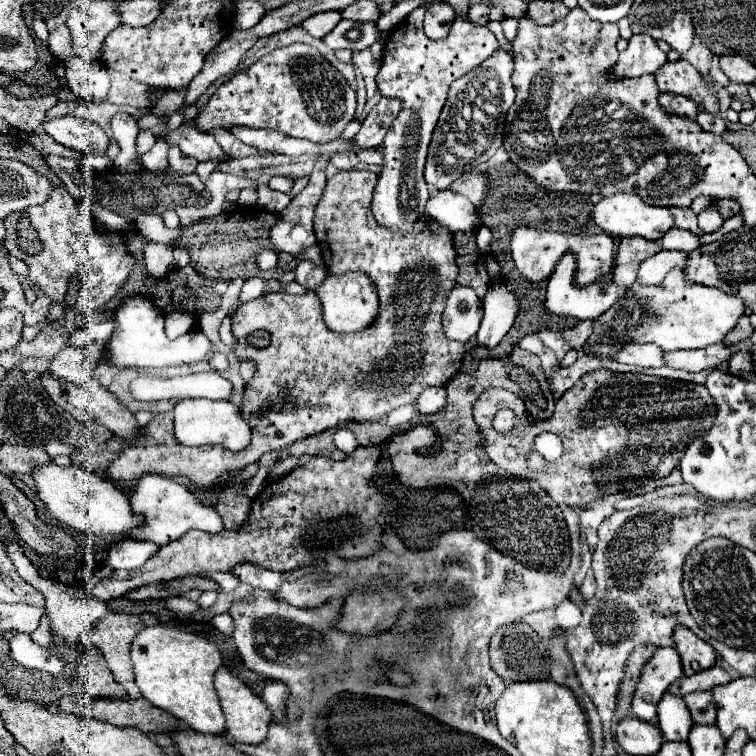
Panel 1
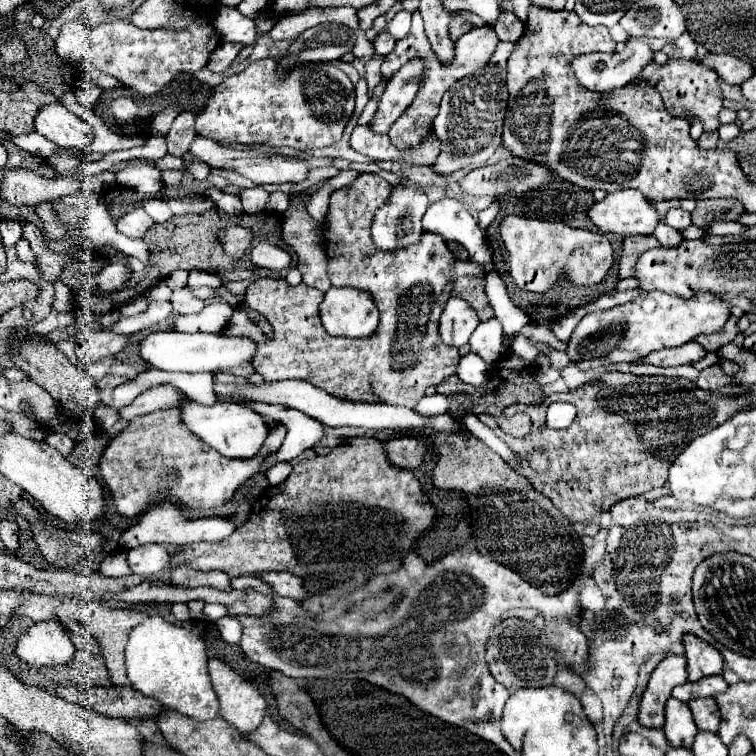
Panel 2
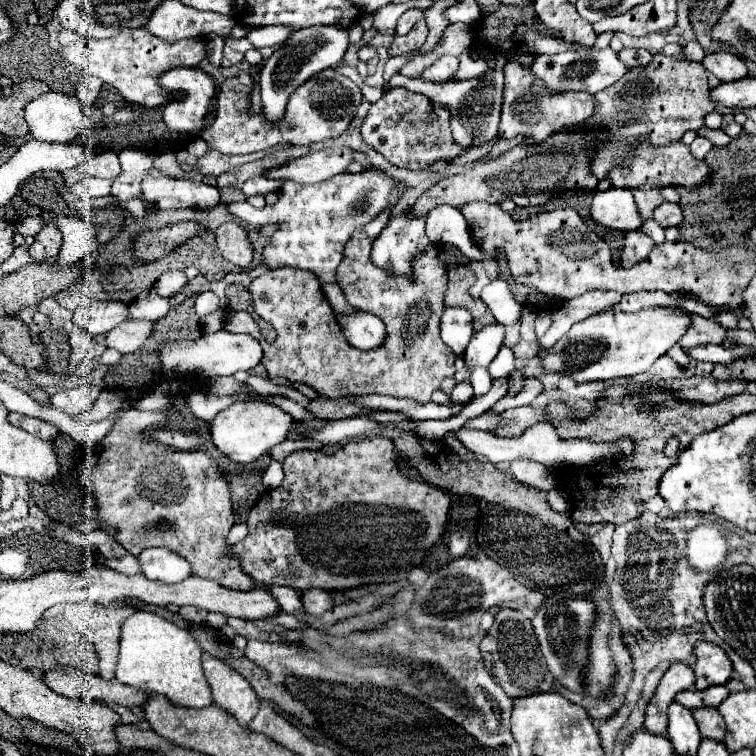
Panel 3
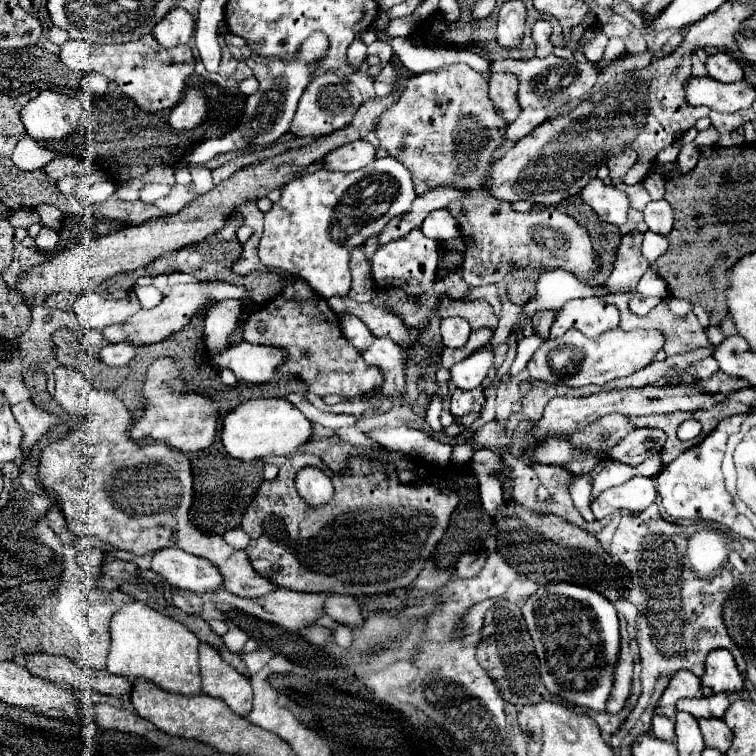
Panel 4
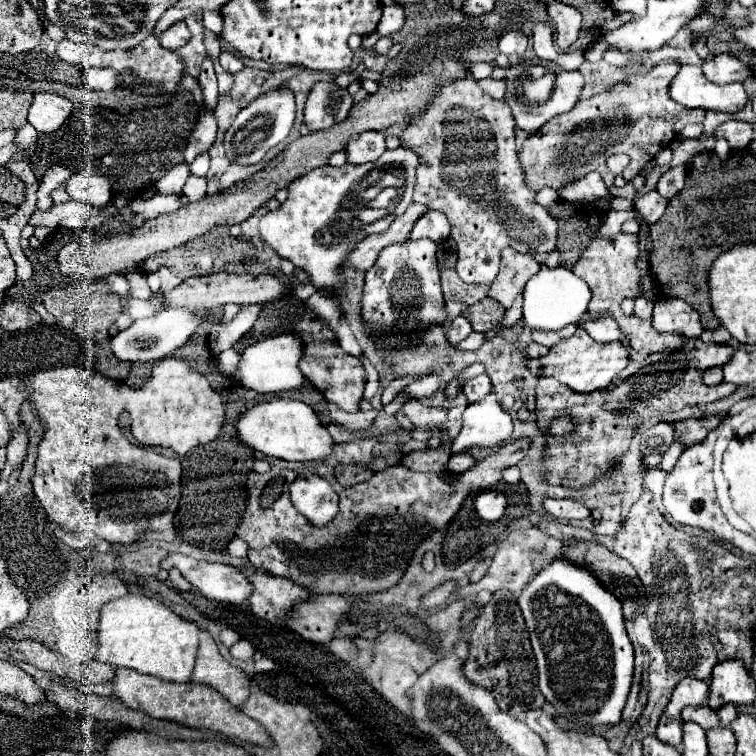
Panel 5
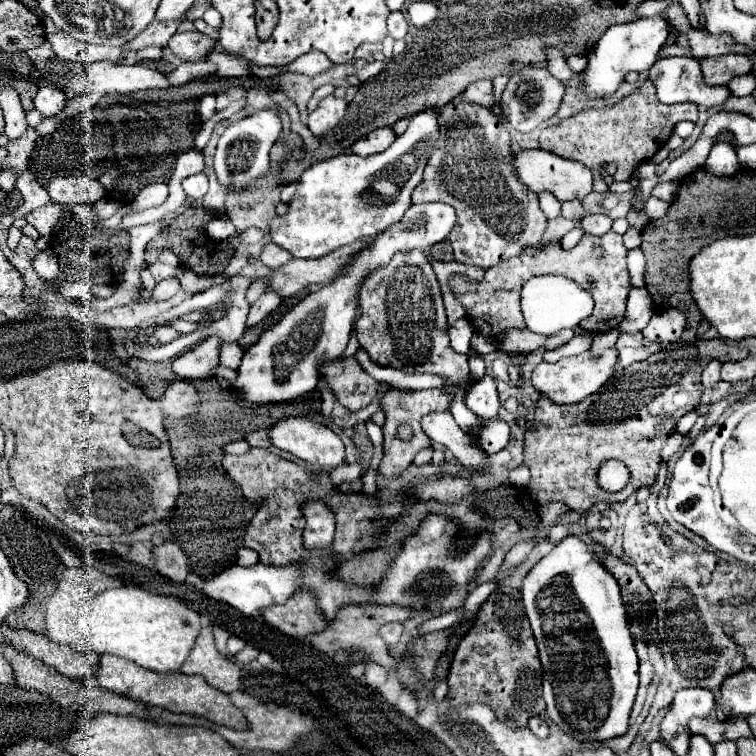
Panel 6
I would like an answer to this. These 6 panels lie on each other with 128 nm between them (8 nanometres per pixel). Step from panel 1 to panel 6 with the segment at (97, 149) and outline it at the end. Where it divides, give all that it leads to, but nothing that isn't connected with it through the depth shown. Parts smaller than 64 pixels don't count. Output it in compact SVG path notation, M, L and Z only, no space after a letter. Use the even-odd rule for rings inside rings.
M44 86L38 90L34 98L34 108L42 114L42 118L52 118L64 108L64 102L66 102L66 96L62 90Z

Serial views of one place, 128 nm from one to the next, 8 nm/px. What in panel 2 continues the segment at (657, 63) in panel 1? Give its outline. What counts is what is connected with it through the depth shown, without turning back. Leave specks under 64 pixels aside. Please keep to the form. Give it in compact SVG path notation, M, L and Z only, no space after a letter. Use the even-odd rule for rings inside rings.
M628 40L624 52L578 56L572 60L572 70L584 88L604 92L632 82L650 58L654 58L654 52L644 40Z

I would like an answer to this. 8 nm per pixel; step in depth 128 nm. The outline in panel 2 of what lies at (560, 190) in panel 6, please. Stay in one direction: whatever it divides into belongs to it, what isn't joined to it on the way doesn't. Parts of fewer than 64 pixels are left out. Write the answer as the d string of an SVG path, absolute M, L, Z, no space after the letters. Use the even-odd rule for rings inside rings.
M618 190L590 208L590 220L602 232L620 236L650 236L660 222L654 206L636 190Z

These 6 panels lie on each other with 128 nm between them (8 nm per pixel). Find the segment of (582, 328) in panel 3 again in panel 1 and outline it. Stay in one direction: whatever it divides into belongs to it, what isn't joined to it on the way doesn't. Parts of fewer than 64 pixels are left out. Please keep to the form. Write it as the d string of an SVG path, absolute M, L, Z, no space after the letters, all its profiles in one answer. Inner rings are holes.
M674 268L666 274L666 278L662 280L662 284L640 284L634 282L624 298L620 298L610 310L604 312L604 316L600 316L600 320L594 320L594 334L590 336L590 340L586 342L590 346L590 350L586 350L586 354L592 356L604 356L610 358L616 352L620 352L622 346L636 342L636 344L658 344L662 350L696 350L696 348L704 348L716 342L724 342L726 334L738 324L738 318L744 314L746 304L744 300L730 296L726 292L720 292L716 288L708 288L704 284L696 284L688 278L684 278L684 274Z

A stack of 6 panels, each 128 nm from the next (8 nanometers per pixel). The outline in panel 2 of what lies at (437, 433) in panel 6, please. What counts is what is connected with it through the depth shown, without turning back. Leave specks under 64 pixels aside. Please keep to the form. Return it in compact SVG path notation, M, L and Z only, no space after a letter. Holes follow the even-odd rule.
M332 286L320 304L320 318L332 336L364 338L378 326L378 308L368 290Z

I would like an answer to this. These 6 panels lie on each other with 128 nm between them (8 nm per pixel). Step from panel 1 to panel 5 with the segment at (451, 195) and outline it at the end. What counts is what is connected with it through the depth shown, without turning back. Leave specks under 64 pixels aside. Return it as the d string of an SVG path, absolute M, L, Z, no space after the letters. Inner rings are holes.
M430 210L426 212L414 226L414 230L410 232L410 238L418 240L418 238L430 238L434 242L442 242L450 236L450 222L448 218L438 212L438 210Z

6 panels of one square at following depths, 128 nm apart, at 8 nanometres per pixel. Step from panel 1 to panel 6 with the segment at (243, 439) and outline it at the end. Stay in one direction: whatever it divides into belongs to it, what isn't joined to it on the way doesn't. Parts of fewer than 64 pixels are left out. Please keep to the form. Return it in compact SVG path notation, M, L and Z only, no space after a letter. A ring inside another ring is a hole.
M308 416L278 418L268 430L268 440L276 448L280 448L284 452L290 452L290 454L294 454L296 458L300 458L308 464L316 464L316 466L322 466L322 468L336 468L338 464L344 462L344 444L342 444L340 436L334 434L326 424L314 422Z

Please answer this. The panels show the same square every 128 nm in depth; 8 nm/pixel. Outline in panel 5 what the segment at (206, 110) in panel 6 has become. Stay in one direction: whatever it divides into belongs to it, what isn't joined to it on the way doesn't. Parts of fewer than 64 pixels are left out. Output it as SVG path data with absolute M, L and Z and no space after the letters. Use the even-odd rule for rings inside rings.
M210 56L204 58L202 62L202 72L200 72L200 78L198 78L198 84L204 92L204 102L206 102L206 108L216 108L216 100L218 100L218 86L216 86L216 74L214 74L214 62Z

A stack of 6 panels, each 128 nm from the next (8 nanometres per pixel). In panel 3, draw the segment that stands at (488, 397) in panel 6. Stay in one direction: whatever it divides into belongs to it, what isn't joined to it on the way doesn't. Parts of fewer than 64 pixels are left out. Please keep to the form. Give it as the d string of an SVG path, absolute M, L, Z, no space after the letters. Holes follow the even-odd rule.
M492 324L474 332L464 352L466 366L488 366L496 358L502 344L504 344L504 326L500 324ZM456 384L456 388L450 394L450 402L454 404L468 404L474 398L474 390L470 384Z

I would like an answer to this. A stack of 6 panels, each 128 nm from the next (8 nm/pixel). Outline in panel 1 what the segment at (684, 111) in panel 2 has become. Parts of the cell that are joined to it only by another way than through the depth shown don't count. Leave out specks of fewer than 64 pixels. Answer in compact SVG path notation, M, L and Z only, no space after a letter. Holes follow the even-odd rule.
M678 60L678 62L664 64L664 68L656 72L656 82L662 92L674 92L686 98L704 100L704 104L708 104L708 112L720 114L714 92L708 88L700 72L690 62Z

